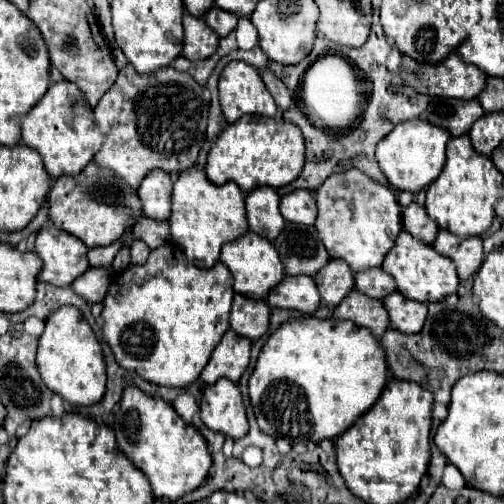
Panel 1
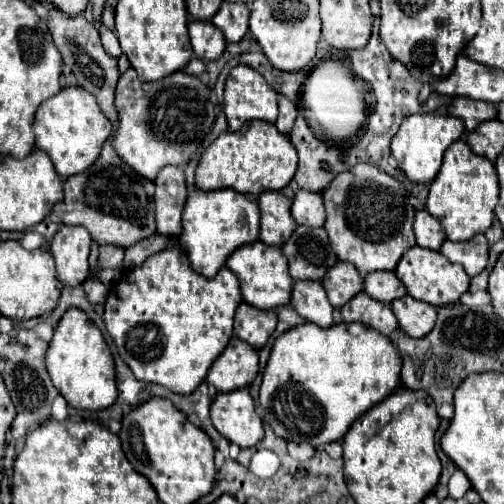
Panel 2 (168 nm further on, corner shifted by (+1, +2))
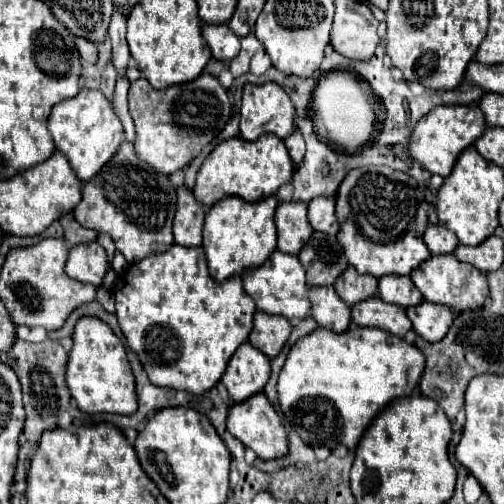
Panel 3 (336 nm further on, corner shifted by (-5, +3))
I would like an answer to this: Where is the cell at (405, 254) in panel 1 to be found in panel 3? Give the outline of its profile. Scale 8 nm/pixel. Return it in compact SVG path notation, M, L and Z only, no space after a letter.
M432 255L426 259L422 265L418 265L412 273L410 279L414 285L420 289L426 301L430 303L440 303L446 307L452 307L456 311L466 311L466 309L476 309L484 303L488 297L488 283L486 275L478 271L476 267L458 261L454 255Z

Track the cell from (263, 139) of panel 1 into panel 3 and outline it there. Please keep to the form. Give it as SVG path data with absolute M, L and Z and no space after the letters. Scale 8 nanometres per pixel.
M266 133L256 141L246 141L242 137L232 137L222 141L202 163L198 179L194 185L194 195L200 203L212 205L212 201L222 199L224 195L238 195L246 201L260 201L278 193L282 185L292 179L294 161L288 155L288 149L280 137Z

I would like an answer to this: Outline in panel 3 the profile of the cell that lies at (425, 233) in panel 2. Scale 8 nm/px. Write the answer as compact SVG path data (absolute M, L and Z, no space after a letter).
M430 223L424 233L424 243L428 245L432 255L446 255L456 249L458 239L456 239L456 233L446 229L442 223L438 223L438 225Z

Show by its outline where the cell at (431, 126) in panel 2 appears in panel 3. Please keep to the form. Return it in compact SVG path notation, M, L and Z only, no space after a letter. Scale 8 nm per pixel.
M440 105L434 107L428 115L424 115L416 129L410 135L410 157L418 161L424 169L428 169L432 175L448 177L452 171L454 161L462 153L462 149L470 147L482 133L484 133L484 117L482 111L474 105Z

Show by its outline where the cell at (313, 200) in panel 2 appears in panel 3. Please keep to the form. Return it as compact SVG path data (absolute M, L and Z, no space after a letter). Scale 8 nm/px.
M316 197L308 203L308 221L314 227L314 231L338 233L338 221L334 215L334 197Z

